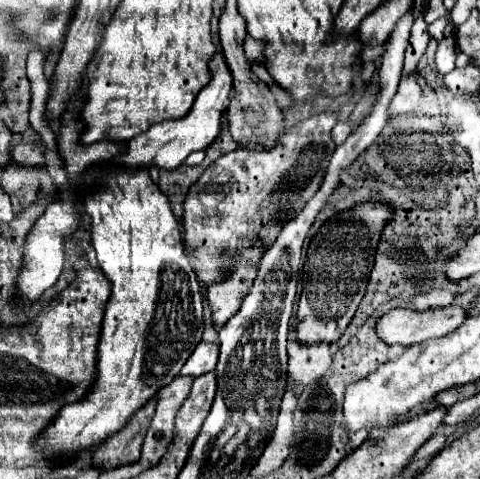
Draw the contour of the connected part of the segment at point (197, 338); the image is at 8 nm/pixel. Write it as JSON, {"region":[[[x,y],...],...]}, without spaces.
{"region":[[[102,169],[100,181],[84,197],[84,211],[92,219],[92,245],[102,273],[112,283],[112,295],[106,307],[100,345],[98,345],[98,379],[94,389],[76,403],[68,403],[60,409],[50,427],[44,429],[46,453],[52,457],[62,451],[80,451],[92,447],[96,441],[120,431],[128,425],[130,417],[140,409],[152,395],[166,387],[174,375],[180,373],[182,365],[202,341],[204,313],[202,293],[194,269],[186,259],[186,247],[182,245],[180,225],[176,223],[168,197],[150,179],[148,171],[124,171],[124,169]]]}

